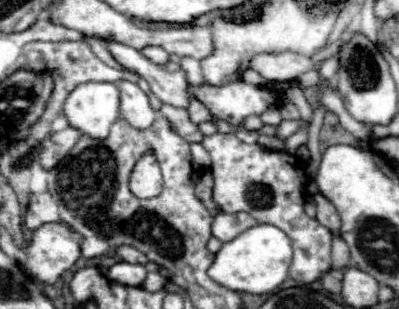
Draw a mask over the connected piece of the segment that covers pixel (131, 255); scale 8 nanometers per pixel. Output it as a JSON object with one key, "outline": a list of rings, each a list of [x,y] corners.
{"outline":[[[121,245],[121,247],[115,249],[115,253],[117,253],[123,261],[127,261],[127,263],[139,263],[139,265],[145,265],[145,263],[147,263],[147,257],[145,257],[139,249],[135,249],[135,247],[131,247],[131,245]]]}

